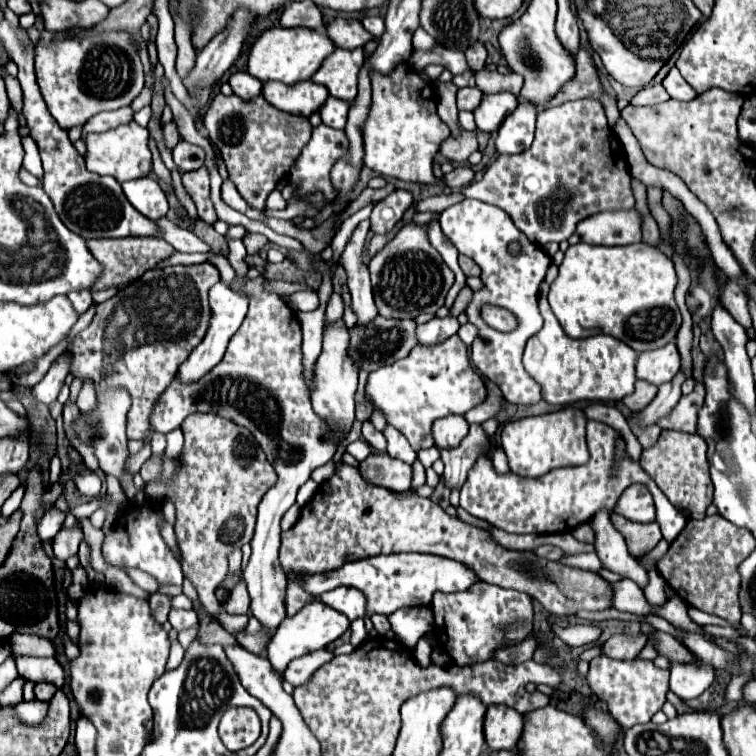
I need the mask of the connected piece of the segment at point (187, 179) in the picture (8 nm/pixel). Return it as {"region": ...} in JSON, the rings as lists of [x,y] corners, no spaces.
{"region":[[[206,166],[194,170],[194,172],[184,172],[182,174],[182,184],[188,190],[188,194],[192,196],[196,208],[198,208],[198,216],[208,222],[214,224],[216,222],[216,212],[210,200],[210,178],[208,178],[208,170]]]}

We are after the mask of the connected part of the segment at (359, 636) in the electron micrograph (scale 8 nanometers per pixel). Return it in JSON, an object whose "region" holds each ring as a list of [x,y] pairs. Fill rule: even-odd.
{"region":[[[354,620],[352,624],[350,624],[350,644],[354,646],[354,648],[358,648],[364,640],[366,640],[366,636],[368,636],[368,632],[366,632],[366,628],[364,628],[364,620]]]}

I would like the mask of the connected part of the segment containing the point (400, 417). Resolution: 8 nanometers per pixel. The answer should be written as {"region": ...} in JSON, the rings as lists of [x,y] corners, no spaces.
{"region":[[[460,336],[446,338],[436,346],[414,346],[412,352],[396,360],[392,366],[382,366],[370,372],[366,384],[366,404],[370,408],[380,408],[386,422],[400,430],[412,448],[420,452],[422,448],[432,448],[432,422],[448,414],[464,414],[478,406],[486,398],[486,388],[480,374],[472,368],[468,348]]]}

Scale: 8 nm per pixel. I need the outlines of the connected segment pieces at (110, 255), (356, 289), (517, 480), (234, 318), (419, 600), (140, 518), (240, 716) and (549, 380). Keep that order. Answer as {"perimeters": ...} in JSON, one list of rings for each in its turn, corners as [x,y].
{"perimeters":[[[[98,238],[98,240],[88,240],[86,244],[88,244],[92,256],[104,266],[102,276],[94,284],[94,290],[120,288],[120,286],[128,284],[130,280],[140,278],[146,270],[154,268],[160,260],[168,258],[174,252],[174,248],[162,238],[118,238],[118,240]]],[[[362,220],[352,238],[346,246],[340,262],[344,264],[348,272],[348,288],[352,296],[352,312],[356,314],[356,326],[368,326],[378,316],[374,298],[372,298],[372,286],[370,286],[370,274],[366,264],[362,262],[362,248],[366,244],[366,236],[370,230],[370,220]]],[[[586,422],[586,440],[590,450],[590,462],[578,468],[556,468],[540,478],[522,478],[514,472],[498,474],[490,458],[478,458],[476,466],[470,470],[468,480],[460,490],[460,508],[476,518],[490,522],[492,526],[512,532],[512,534],[552,534],[552,532],[572,532],[578,524],[590,522],[600,508],[612,510],[620,494],[630,484],[644,484],[654,496],[658,524],[662,528],[664,540],[672,542],[680,530],[686,526],[686,518],[668,502],[662,490],[652,482],[652,478],[632,462],[630,456],[622,460],[620,466],[614,464],[614,440],[618,432],[602,422]]],[[[216,284],[212,286],[212,290],[208,292],[208,300],[210,300],[210,310],[212,310],[212,318],[210,318],[210,326],[208,326],[208,332],[204,336],[204,340],[192,350],[192,354],[188,356],[188,360],[178,368],[178,378],[182,382],[194,382],[196,378],[202,378],[206,372],[212,370],[212,366],[216,366],[224,352],[226,352],[226,346],[228,346],[228,340],[232,338],[232,334],[240,328],[244,316],[246,316],[246,310],[248,310],[248,298],[242,296],[242,294],[236,294],[234,290],[230,290],[228,286],[224,284]]],[[[380,554],[376,558],[364,558],[364,562],[348,562],[348,566],[342,566],[340,570],[330,570],[328,574],[308,574],[304,578],[304,588],[312,596],[320,596],[328,590],[334,590],[336,586],[354,586],[362,590],[368,598],[368,614],[392,614],[398,608],[408,606],[428,606],[432,600],[432,594],[436,590],[440,592],[460,592],[468,590],[478,580],[478,576],[466,568],[464,564],[432,556],[432,554]]],[[[162,498],[146,500],[140,506],[136,506],[136,502],[126,502],[126,506],[122,508],[112,532],[104,538],[102,554],[104,554],[106,562],[110,562],[118,568],[124,568],[124,566],[140,568],[140,570],[156,576],[160,586],[182,584],[180,562],[174,556],[174,552],[166,546],[162,534],[160,534],[160,524],[162,522],[164,522],[164,518],[162,518]]],[[[228,708],[220,720],[220,738],[232,752],[248,748],[260,736],[260,718],[252,708]]],[[[540,296],[538,306],[544,318],[544,326],[526,342],[522,362],[526,372],[540,384],[542,400],[554,406],[566,406],[580,400],[618,402],[624,396],[632,394],[636,382],[636,352],[628,344],[602,334],[584,340],[574,340],[564,334],[562,326],[550,310],[546,296]]]]}

